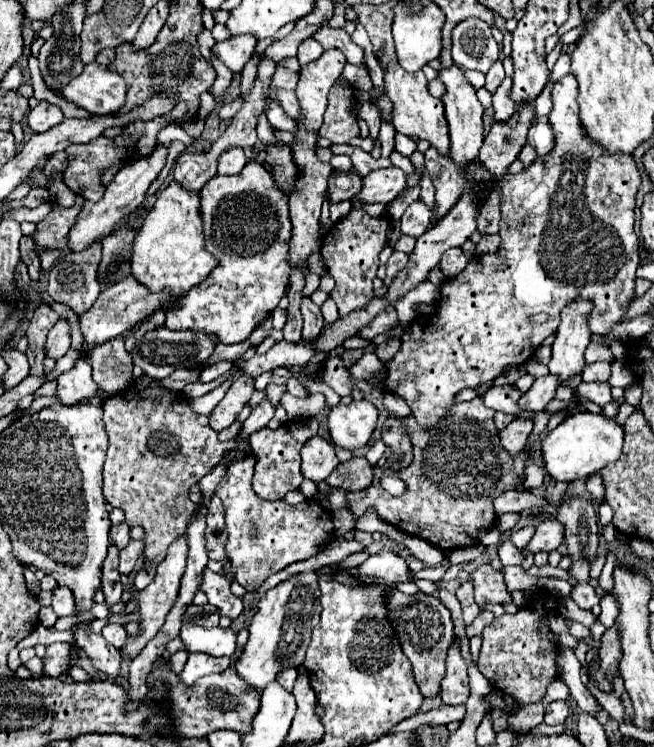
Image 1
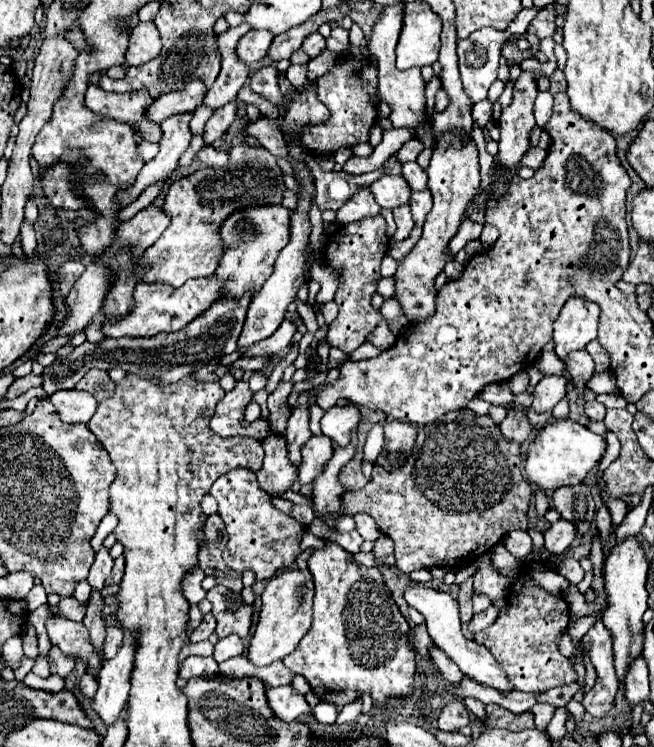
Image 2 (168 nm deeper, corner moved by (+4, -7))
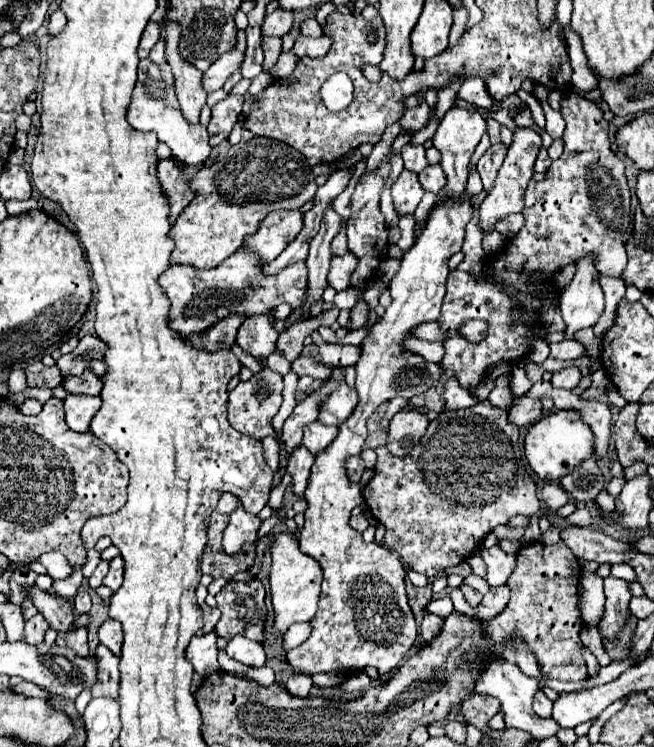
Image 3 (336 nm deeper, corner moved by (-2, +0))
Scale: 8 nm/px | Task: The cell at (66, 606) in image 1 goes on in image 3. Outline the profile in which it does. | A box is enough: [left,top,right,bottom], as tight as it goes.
[74,589,92,613]

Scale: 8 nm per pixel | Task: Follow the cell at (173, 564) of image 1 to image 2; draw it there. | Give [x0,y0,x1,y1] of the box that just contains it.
[94,630,138,724]

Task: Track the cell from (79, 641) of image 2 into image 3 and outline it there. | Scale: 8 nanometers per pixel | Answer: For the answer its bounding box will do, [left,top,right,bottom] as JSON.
[26,585,74,631]

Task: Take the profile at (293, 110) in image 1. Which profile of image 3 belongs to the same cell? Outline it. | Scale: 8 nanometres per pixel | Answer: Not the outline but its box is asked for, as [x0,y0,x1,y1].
[262,37,282,73]

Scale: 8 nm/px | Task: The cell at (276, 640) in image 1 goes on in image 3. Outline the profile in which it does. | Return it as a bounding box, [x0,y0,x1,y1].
[270,531,322,635]

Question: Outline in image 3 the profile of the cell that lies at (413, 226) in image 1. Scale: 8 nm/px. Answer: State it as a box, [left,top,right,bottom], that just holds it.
[420,165,446,193]

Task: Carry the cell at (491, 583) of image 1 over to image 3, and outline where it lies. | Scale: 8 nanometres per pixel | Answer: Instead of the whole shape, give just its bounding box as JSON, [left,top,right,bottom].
[482,547,516,587]

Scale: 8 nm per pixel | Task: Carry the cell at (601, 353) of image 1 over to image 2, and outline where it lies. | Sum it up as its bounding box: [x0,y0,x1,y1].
[566,350,594,390]

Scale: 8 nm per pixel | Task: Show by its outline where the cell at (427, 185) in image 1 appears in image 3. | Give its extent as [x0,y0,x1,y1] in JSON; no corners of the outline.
[402,143,428,173]

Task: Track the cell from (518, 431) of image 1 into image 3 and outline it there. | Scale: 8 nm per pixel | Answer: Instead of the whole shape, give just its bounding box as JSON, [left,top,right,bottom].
[508,397,542,427]

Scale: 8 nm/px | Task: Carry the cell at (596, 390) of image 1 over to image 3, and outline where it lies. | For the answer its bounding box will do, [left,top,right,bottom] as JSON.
[580,399,612,459]

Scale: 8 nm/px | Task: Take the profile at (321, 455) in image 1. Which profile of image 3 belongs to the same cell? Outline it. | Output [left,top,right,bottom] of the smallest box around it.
[304,421,338,455]

